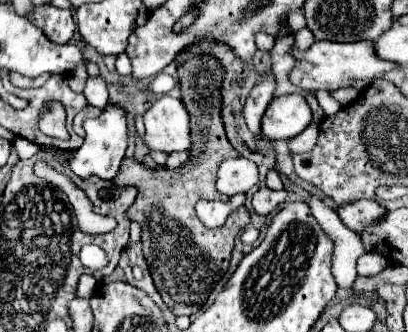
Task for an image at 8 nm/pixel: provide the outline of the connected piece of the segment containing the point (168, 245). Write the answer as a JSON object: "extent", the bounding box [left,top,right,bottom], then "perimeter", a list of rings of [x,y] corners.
{"extent":[115,56,251,316],"perimeter":[[[207,56],[189,60],[187,64],[183,64],[179,68],[179,86],[181,86],[181,94],[183,94],[183,104],[185,104],[185,108],[191,116],[193,162],[187,162],[179,172],[173,172],[173,170],[167,170],[167,168],[151,170],[149,166],[137,162],[135,158],[123,158],[119,174],[115,176],[117,186],[137,186],[137,190],[139,190],[137,200],[127,210],[127,218],[137,220],[141,224],[143,252],[145,252],[153,282],[155,282],[163,302],[171,308],[171,312],[175,316],[193,316],[193,314],[199,312],[199,308],[205,304],[205,300],[209,298],[215,284],[225,276],[225,272],[229,268],[229,258],[231,258],[231,250],[233,250],[233,242],[235,242],[237,234],[251,222],[249,212],[231,212],[227,216],[227,222],[221,228],[205,228],[203,222],[195,214],[195,204],[201,198],[223,200],[223,202],[227,200],[223,194],[219,194],[215,190],[217,170],[219,170],[219,164],[223,160],[239,156],[239,152],[229,144],[229,140],[225,136],[225,130],[223,130],[221,116],[219,116],[219,110],[221,110],[221,98],[219,98],[221,80],[223,80],[223,68],[213,58],[207,58]]]}

